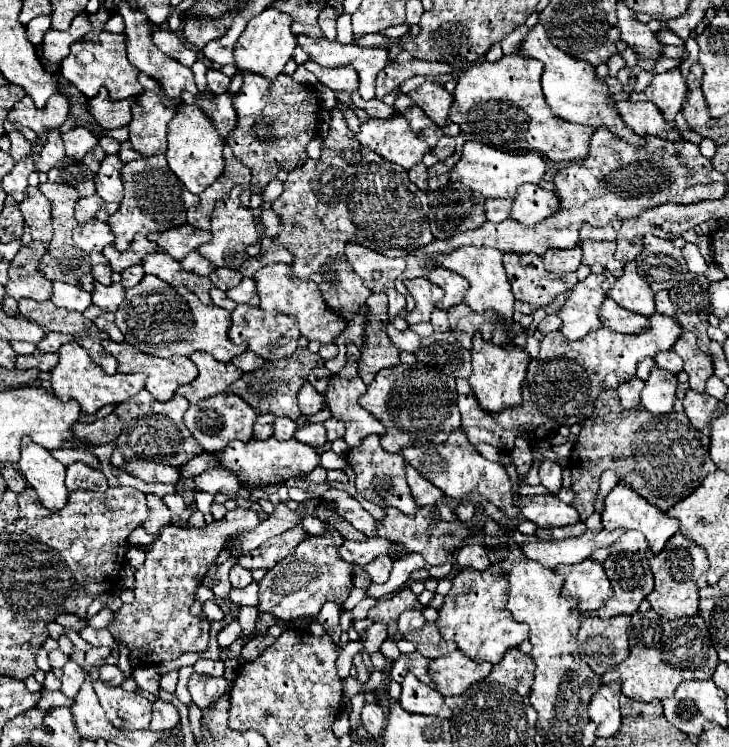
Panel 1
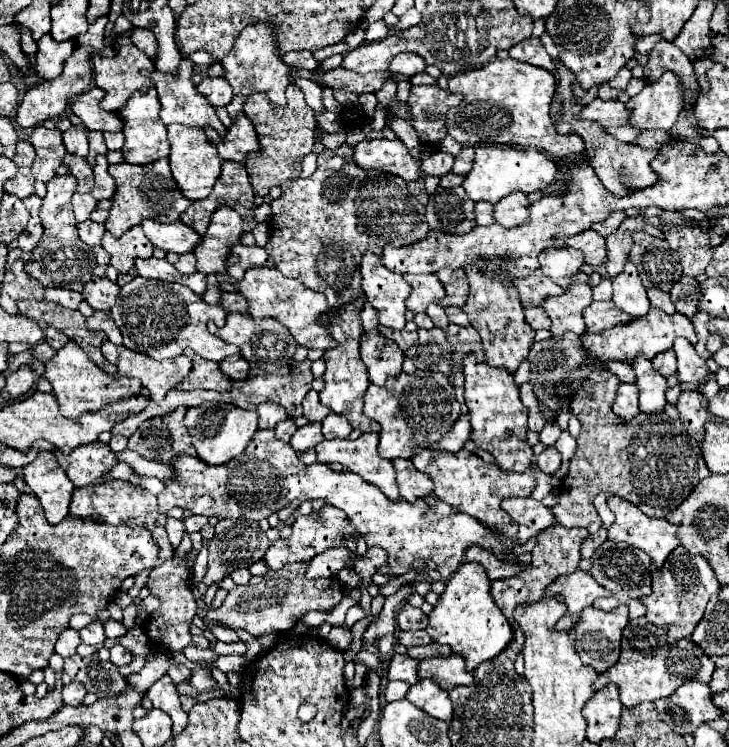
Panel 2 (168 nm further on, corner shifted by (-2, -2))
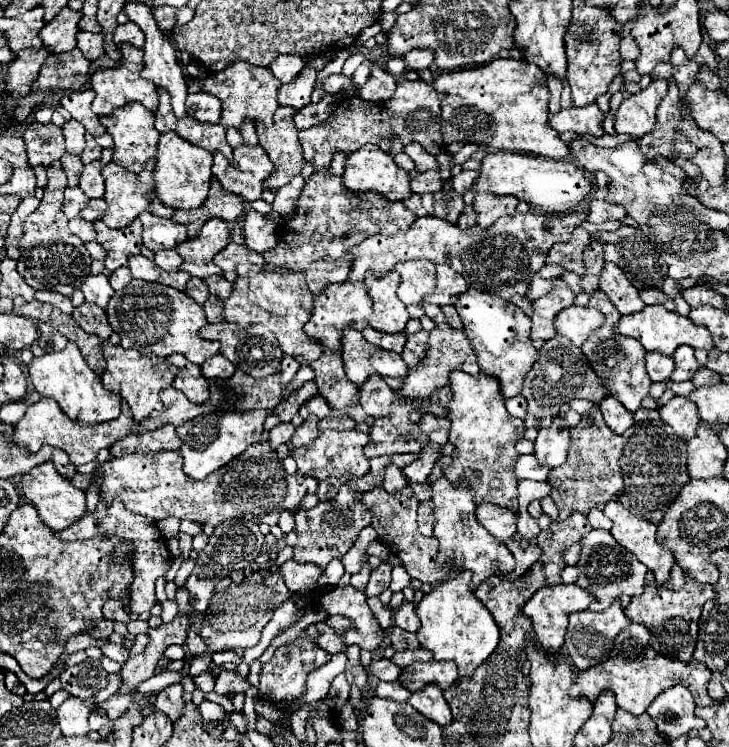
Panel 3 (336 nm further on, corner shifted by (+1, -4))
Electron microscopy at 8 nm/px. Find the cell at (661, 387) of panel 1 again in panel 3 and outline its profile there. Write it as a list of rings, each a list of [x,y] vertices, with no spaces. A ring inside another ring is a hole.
[[[596,291],[590,297],[588,307],[598,309],[606,321],[600,329],[596,329],[596,333],[592,333],[588,337],[588,341],[584,341],[584,345],[580,347],[582,353],[588,357],[588,363],[592,365],[592,369],[596,369],[596,373],[600,373],[600,377],[604,377],[604,387],[608,389],[608,393],[612,397],[616,397],[628,411],[636,411],[640,407],[640,401],[644,397],[648,397],[650,391],[650,377],[644,369],[644,347],[638,341],[632,341],[632,337],[620,337],[620,333],[616,333],[616,321],[622,317],[620,311],[608,301],[608,297],[600,291]],[[614,363],[614,367],[612,367]]]

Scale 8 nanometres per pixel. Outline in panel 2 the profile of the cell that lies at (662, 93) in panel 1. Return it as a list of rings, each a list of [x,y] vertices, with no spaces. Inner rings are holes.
[[[663,73],[657,81],[647,83],[643,91],[625,105],[631,111],[631,123],[639,129],[671,129],[683,109],[683,87],[679,75]]]

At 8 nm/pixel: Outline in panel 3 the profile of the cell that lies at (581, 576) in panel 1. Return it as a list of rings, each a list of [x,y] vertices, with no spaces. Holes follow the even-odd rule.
[[[570,583],[570,585],[554,585],[554,587],[542,587],[538,589],[530,601],[524,603],[522,607],[522,615],[532,619],[532,625],[534,625],[534,633],[542,645],[544,651],[548,653],[556,653],[562,645],[564,645],[564,633],[566,633],[566,617],[574,611],[584,611],[588,609],[588,605],[594,601],[594,597],[584,591],[582,587]]]

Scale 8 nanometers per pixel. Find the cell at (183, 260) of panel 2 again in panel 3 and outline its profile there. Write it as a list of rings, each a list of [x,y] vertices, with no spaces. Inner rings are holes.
[[[170,249],[170,251],[160,251],[160,253],[156,253],[154,263],[156,263],[160,269],[164,269],[164,271],[178,271],[178,267],[182,265],[182,257],[180,257],[174,249]]]

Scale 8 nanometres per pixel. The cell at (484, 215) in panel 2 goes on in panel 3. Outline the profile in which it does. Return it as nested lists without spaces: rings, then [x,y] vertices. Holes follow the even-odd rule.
[[[464,205],[464,209],[462,209],[462,213],[460,213],[456,225],[458,225],[460,229],[468,229],[468,227],[476,225],[476,213],[474,213],[472,205]]]

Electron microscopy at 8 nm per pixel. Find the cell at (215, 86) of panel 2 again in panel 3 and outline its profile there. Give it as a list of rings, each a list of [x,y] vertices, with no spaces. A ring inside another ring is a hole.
[[[194,93],[186,99],[188,115],[200,123],[218,123],[220,121],[220,101],[210,93]]]

